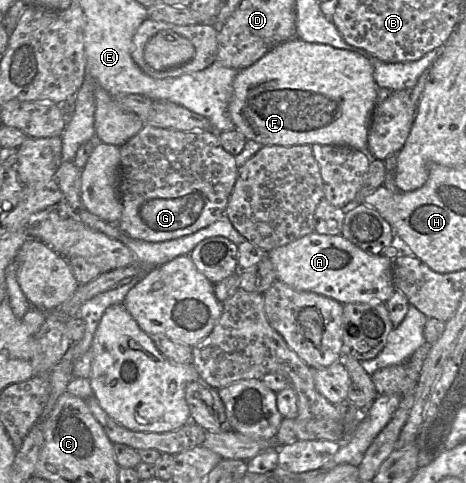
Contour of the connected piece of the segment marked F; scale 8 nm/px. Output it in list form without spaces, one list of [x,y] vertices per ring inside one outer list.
[[[294,37],[270,49],[263,57],[247,68],[239,70],[233,81],[232,97],[229,103],[229,114],[237,131],[241,132],[246,140],[253,140],[262,146],[279,145],[337,145],[348,146],[363,151],[370,156],[368,151],[368,134],[372,113],[377,105],[378,85],[374,80],[374,69],[370,61],[361,54],[353,51],[335,48],[328,44],[310,43],[301,38]]]

